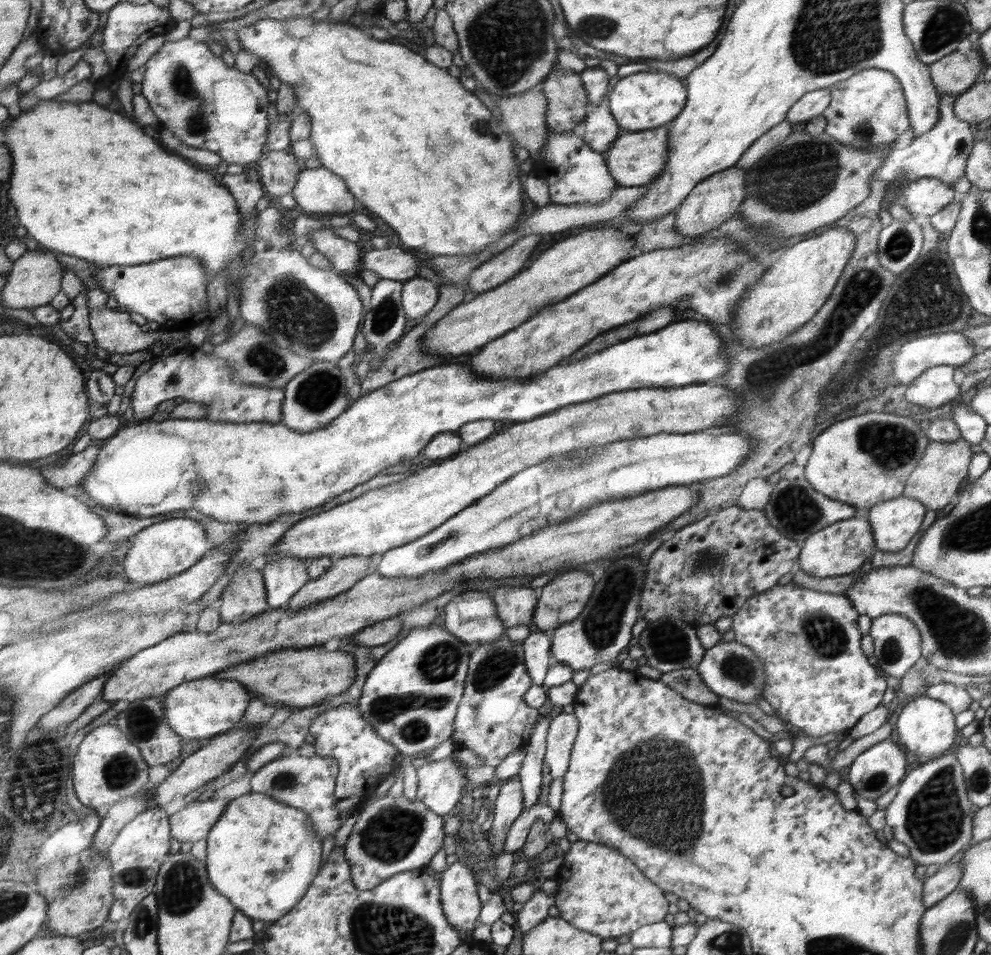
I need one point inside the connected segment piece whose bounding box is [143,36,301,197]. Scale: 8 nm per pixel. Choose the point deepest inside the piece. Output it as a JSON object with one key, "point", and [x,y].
{"point":[182,75]}

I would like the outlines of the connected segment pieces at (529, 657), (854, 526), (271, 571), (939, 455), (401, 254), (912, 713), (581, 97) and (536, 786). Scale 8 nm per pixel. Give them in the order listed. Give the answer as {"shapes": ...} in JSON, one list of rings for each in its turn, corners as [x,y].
{"shapes":[[[[533,630],[523,640],[525,667],[533,685],[543,684],[546,671],[552,664],[551,638],[551,632]]],[[[859,514],[807,536],[803,541],[805,548],[799,558],[799,568],[816,578],[850,575],[850,572],[858,570],[868,558],[872,558],[874,541],[873,527],[868,524],[865,514]]],[[[291,556],[266,560],[262,574],[272,609],[281,608],[310,581],[306,561]]],[[[962,439],[954,442],[930,442],[926,455],[918,462],[916,469],[912,471],[906,481],[903,496],[918,499],[928,506],[930,510],[938,512],[938,508],[944,508],[952,502],[952,498],[958,494],[960,484],[968,476],[968,466],[972,460],[970,444]]],[[[399,247],[372,249],[361,258],[361,269],[371,270],[382,279],[406,281],[417,276],[418,264],[410,250]]],[[[928,695],[916,699],[908,699],[908,703],[900,708],[900,716],[896,724],[896,732],[900,742],[906,746],[906,750],[924,754],[931,758],[940,757],[941,754],[950,752],[956,740],[956,726],[954,726],[954,716],[956,712],[950,710],[945,702],[930,698]]],[[[559,68],[541,86],[548,100],[546,122],[550,131],[558,134],[571,132],[585,121],[591,104],[576,72]]],[[[540,716],[537,726],[527,742],[526,755],[519,770],[519,781],[523,794],[523,810],[530,810],[540,794],[542,786],[542,765],[546,750],[546,735],[551,716]]]]}

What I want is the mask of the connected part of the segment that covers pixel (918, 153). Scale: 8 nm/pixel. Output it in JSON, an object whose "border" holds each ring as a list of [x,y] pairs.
{"border":[[[941,96],[940,121],[927,133],[914,138],[909,146],[892,150],[890,157],[886,157],[885,161],[868,178],[868,183],[876,180],[890,181],[899,176],[910,178],[916,176],[918,178],[939,178],[954,189],[955,182],[965,174],[966,161],[972,154],[975,143],[975,138],[972,135],[974,127],[955,115],[955,103],[956,96]]]}

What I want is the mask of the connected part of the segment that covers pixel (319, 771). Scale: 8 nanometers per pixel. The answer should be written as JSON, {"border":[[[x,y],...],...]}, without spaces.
{"border":[[[282,754],[254,773],[250,788],[252,793],[267,794],[278,802],[305,810],[313,823],[313,829],[317,831],[317,837],[323,841],[330,834],[336,834],[342,826],[338,818],[338,809],[335,807],[336,772],[340,772],[336,758],[316,754],[310,758],[305,755],[283,756]]]}

